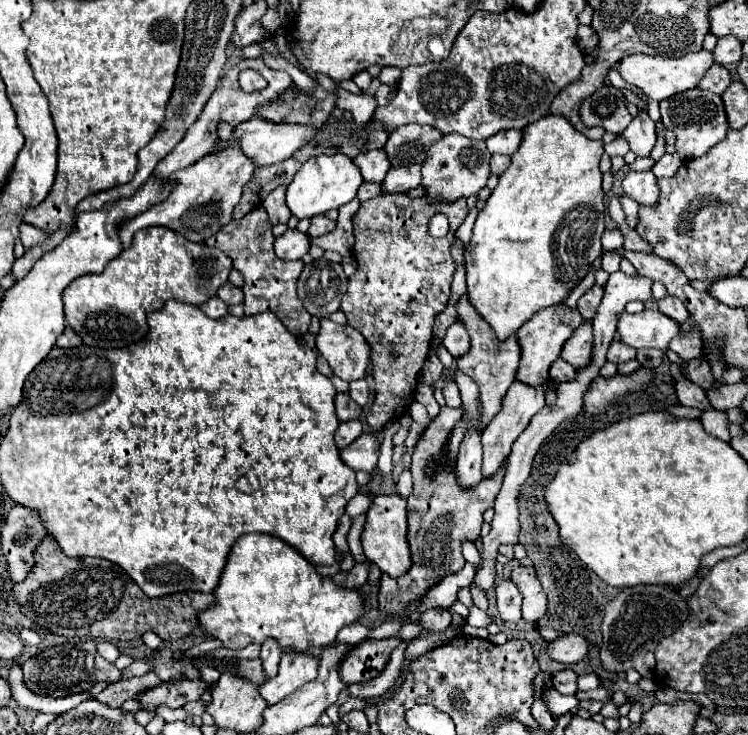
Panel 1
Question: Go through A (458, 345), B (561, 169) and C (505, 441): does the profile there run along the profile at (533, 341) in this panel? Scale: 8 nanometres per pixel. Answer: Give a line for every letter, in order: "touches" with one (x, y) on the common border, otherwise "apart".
A: apart
B: touches (537, 312)
C: touches (531, 384)

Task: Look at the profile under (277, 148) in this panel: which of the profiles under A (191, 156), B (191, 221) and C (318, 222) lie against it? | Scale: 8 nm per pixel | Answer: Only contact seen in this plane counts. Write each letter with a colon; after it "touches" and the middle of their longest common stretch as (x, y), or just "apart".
A: touches (244, 121)
B: touches (241, 149)
C: apart

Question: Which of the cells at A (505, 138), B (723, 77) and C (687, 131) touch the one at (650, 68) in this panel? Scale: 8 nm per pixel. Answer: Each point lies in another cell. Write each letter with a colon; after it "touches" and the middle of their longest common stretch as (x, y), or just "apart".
A: apart
B: touches (704, 74)
C: touches (678, 92)

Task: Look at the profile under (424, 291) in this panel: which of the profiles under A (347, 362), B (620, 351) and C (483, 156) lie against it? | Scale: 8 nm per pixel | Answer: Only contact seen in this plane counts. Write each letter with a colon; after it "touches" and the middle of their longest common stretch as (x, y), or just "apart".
A: touches (364, 338)
B: apart
C: touches (444, 199)

